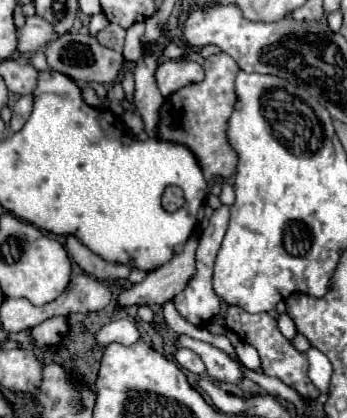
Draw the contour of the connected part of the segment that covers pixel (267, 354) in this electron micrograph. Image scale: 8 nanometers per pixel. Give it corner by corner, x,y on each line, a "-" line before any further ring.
235,305
227,307
227,313
225,313
225,327
227,329
233,329
235,333
239,333
239,337
253,345
257,351
259,351
259,357
261,357
261,369
265,375
271,375
271,377
277,377
281,379
285,385
293,387
301,397
305,399
315,399
319,397
319,391
315,389
315,385
309,381
307,377
307,367
309,367
309,361
307,361
307,355
305,353
299,353
289,339
285,339
281,335
281,331
277,329
277,319
275,315
271,313
247,313

